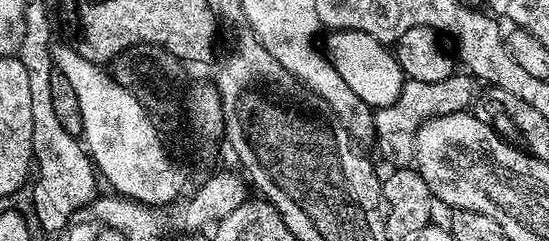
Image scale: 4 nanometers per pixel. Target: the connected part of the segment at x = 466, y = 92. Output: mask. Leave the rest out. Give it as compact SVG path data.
M454 72L437 83L407 79L399 96L391 104L379 107L373 113L373 139L379 152L396 168L411 165L414 160L415 137L418 128L426 119L440 115L463 113L479 93L480 84L467 72Z

